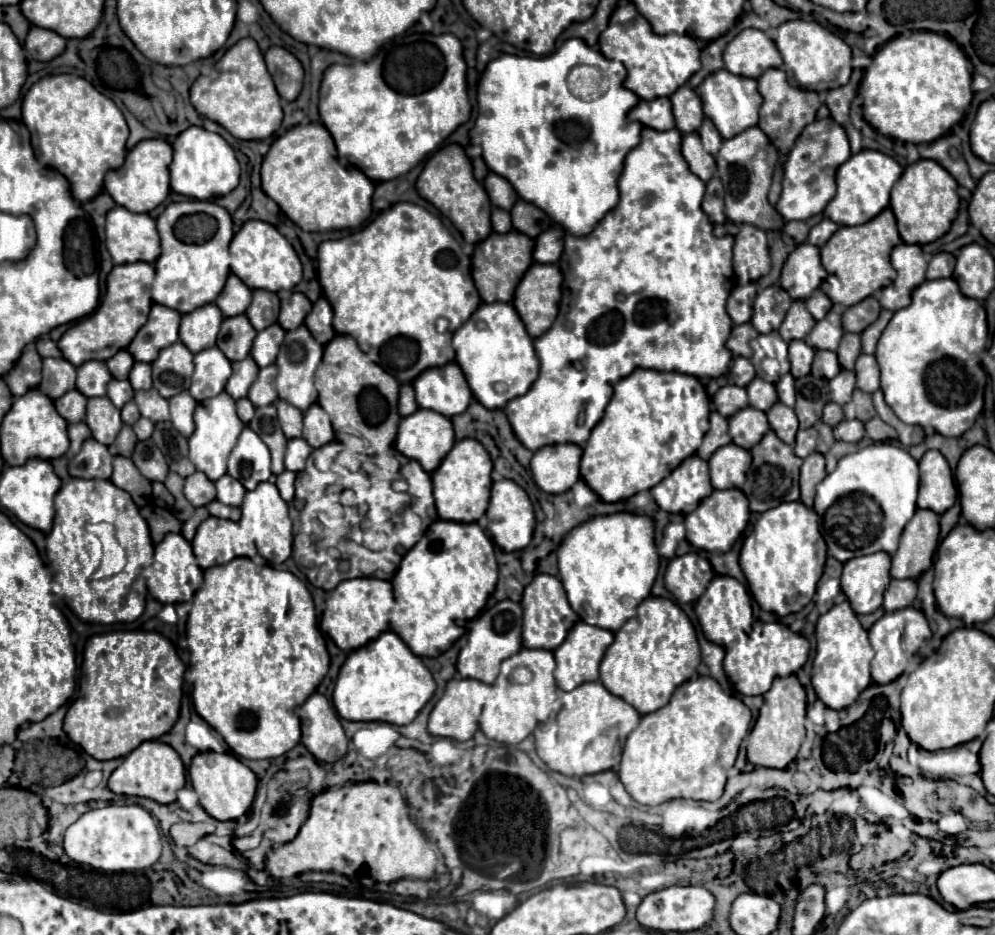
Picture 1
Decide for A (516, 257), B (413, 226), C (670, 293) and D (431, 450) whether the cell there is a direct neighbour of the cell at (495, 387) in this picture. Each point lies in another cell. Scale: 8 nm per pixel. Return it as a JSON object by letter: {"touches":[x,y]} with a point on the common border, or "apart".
{"A":{"touches":[496,301]},"B":{"touches":[458,328]},"C":{"touches":[533,381]},"D":"apart"}

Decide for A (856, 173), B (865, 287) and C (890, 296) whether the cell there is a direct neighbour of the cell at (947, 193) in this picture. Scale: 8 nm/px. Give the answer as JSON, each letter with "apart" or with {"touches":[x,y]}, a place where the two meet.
{"A":{"touches":[894,184]},"B":{"touches":[897,226]},"C":{"touches":[912,243]}}

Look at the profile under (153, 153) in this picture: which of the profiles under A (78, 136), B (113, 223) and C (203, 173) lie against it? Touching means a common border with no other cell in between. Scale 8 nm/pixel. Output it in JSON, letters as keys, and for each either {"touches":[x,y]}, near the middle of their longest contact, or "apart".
{"A":{"touches":[114,169]},"B":{"touches":[130,210]},"C":{"touches":[169,167]}}

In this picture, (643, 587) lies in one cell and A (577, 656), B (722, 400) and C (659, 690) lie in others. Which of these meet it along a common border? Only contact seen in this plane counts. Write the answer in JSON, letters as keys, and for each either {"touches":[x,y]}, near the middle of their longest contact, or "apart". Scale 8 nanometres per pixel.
{"A":{"touches":[596,625]},"B":"apart","C":{"touches":[634,616]}}

